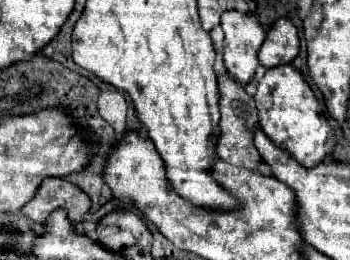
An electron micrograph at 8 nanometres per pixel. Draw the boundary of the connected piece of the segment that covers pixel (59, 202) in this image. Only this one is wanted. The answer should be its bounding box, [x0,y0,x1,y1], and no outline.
[22,179,90,225]

